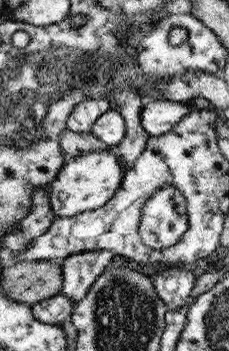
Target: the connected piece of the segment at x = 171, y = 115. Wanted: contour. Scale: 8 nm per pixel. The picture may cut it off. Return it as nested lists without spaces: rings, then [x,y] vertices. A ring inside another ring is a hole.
[[[152,101],[144,106],[141,122],[148,136],[158,136],[170,132],[172,128],[196,109],[190,101]]]

